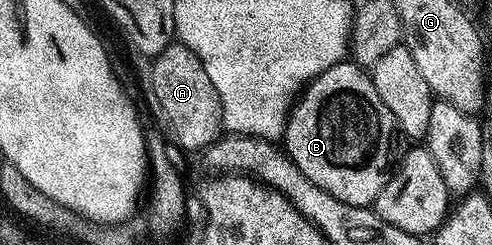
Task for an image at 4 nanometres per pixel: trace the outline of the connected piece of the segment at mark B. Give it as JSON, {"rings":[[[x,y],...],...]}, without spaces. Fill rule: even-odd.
{"rings":[[[341,62],[318,74],[297,95],[282,147],[314,186],[334,194],[338,202],[366,208],[375,205],[394,171],[396,136],[394,114],[378,98],[371,75],[355,62]]]}

